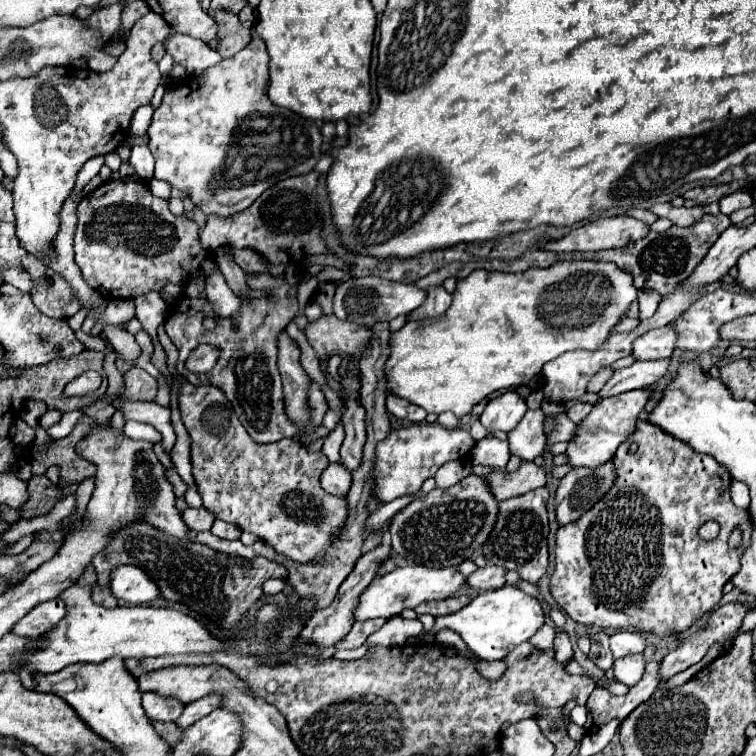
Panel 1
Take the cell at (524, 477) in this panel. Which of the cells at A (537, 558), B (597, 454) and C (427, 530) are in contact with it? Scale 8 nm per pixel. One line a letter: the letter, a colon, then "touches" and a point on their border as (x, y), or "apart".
A: touches (523, 493)
B: apart
C: touches (491, 490)

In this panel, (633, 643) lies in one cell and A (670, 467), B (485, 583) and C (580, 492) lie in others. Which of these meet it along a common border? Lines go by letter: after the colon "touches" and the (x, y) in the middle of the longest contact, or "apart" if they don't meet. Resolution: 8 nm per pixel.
A: touches (628, 629)
B: apart
C: apart

